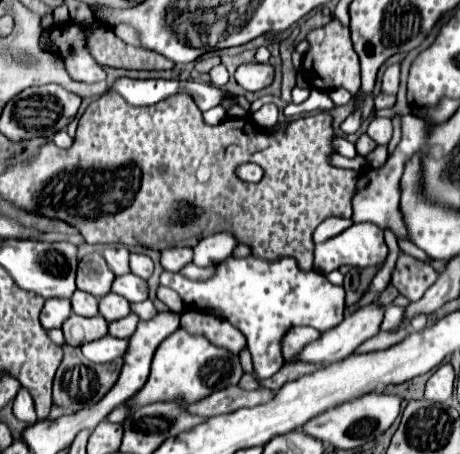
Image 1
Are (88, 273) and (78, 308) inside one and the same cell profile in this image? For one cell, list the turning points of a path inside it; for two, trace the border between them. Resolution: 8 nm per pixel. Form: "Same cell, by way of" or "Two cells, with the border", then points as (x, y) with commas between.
Two cells, with the border (78, 289), (82, 290), (83, 292), (92, 294), (99, 301)

